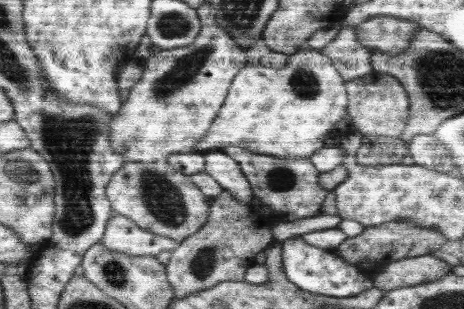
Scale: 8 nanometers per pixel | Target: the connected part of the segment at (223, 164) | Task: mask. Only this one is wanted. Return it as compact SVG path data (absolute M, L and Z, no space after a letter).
M206 151L204 172L208 173L226 193L232 194L239 202L245 204L256 202L250 183L242 174L240 164L220 151Z

